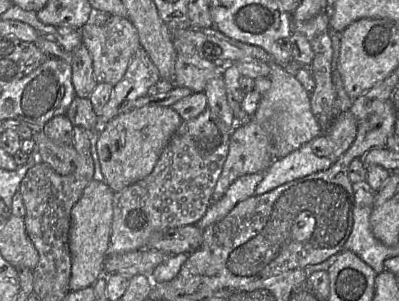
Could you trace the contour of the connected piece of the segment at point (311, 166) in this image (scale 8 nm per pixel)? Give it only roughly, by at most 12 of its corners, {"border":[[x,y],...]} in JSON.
{"border":[[306,143],[275,159],[257,185],[262,195],[333,162]]}

